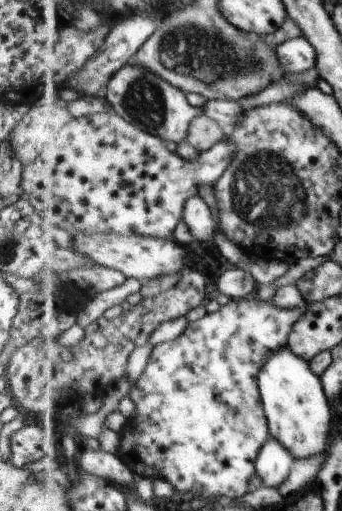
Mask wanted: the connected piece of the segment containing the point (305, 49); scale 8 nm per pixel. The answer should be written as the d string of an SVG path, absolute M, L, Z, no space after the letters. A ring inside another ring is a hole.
M304 35L291 41L286 41L279 47L279 59L283 61L288 75L312 72L317 68L318 51L312 41Z

